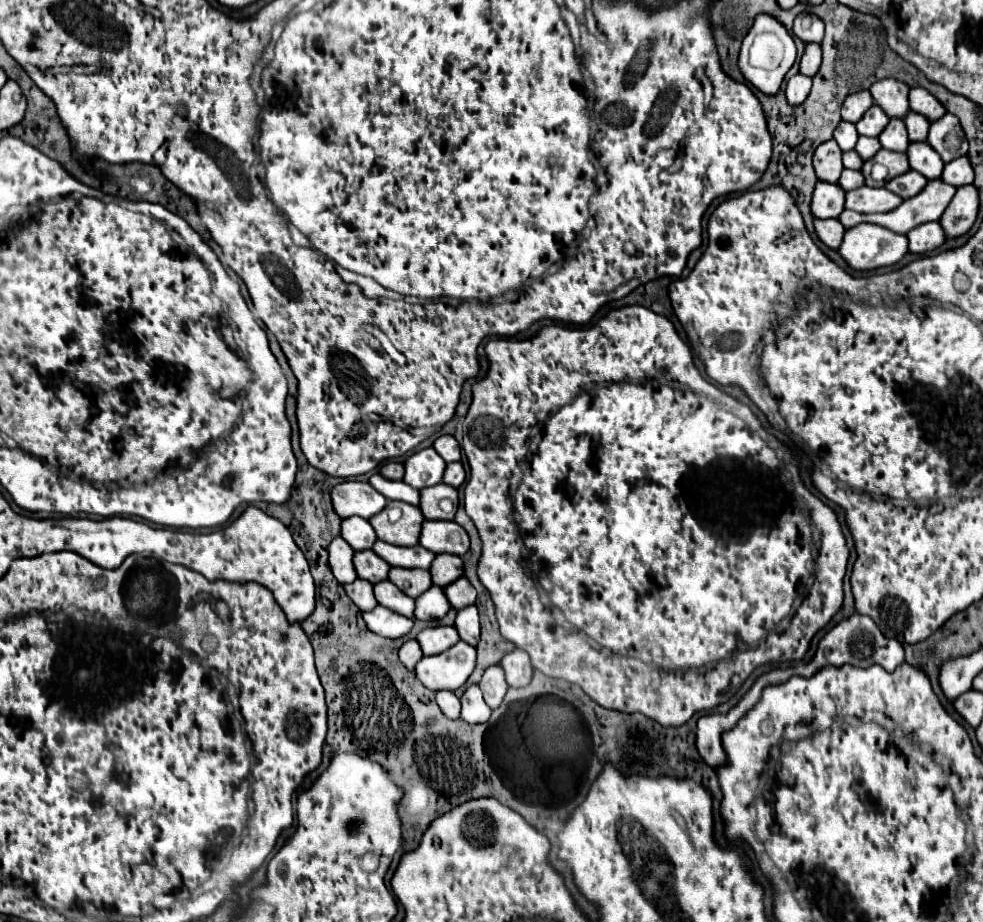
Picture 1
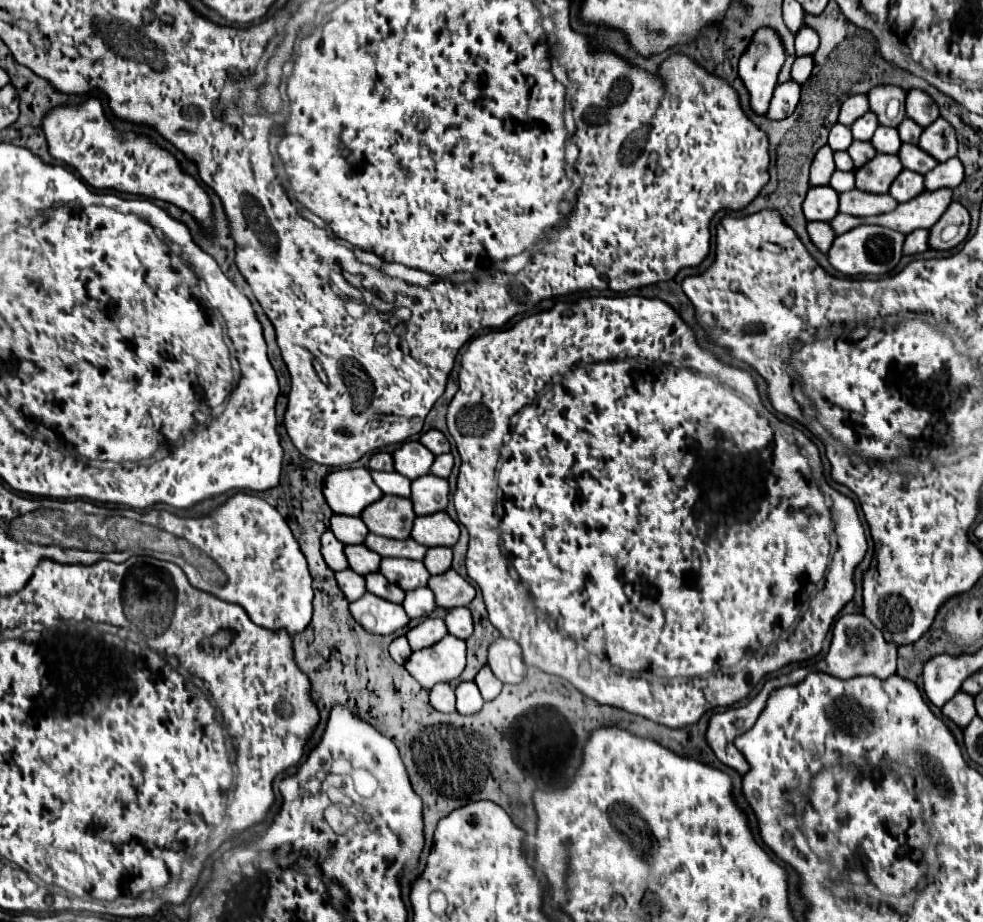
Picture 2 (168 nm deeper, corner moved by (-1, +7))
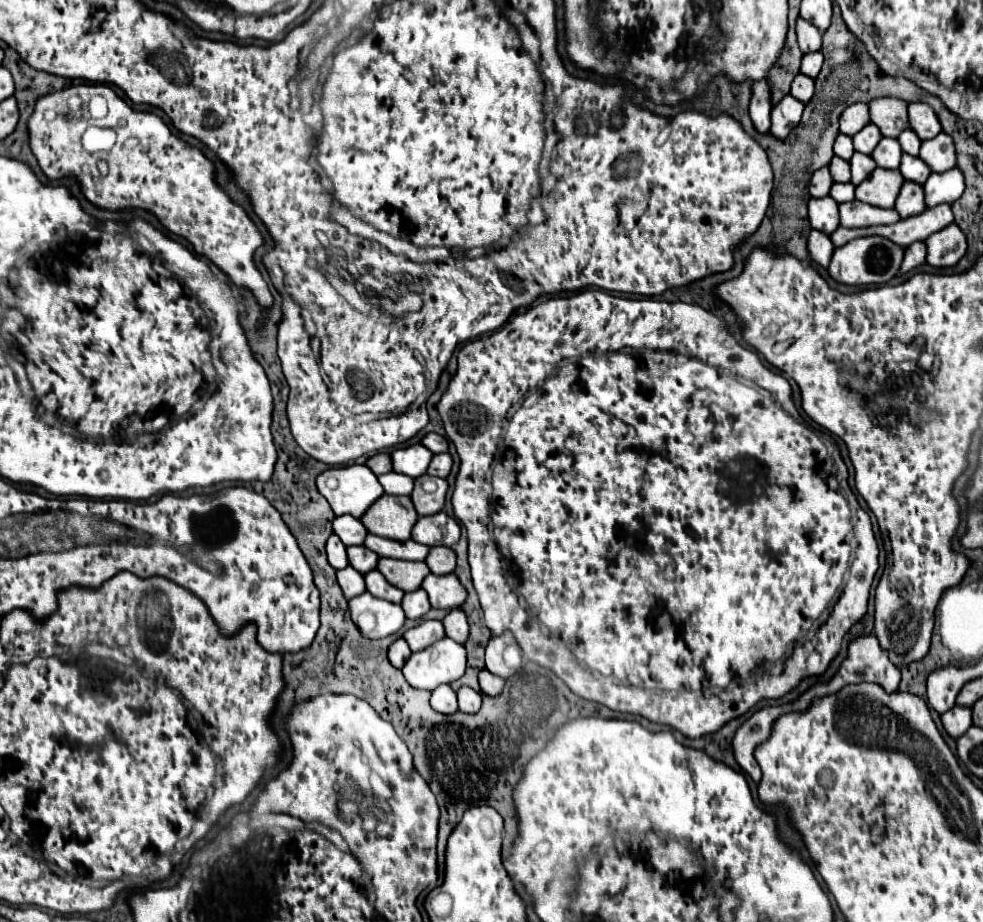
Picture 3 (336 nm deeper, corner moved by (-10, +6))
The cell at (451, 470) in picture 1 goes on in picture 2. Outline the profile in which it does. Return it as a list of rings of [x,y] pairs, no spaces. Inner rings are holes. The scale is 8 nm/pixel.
[[[439,454],[439,456],[435,456],[435,462],[431,466],[431,474],[439,476],[439,478],[447,478],[451,474],[451,468],[453,468],[453,456]]]

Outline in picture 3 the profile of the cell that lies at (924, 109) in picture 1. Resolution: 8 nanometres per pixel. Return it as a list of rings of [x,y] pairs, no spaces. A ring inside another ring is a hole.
[[[910,103],[908,105],[908,117],[910,117],[910,127],[916,131],[916,135],[922,141],[932,139],[942,131],[938,117],[934,115],[934,109],[926,103]]]

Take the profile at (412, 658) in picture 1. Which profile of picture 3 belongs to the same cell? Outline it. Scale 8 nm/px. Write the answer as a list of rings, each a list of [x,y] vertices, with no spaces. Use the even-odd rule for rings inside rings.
[[[400,637],[400,639],[396,639],[392,645],[390,645],[390,649],[388,649],[388,659],[390,659],[390,663],[394,665],[394,667],[398,667],[398,669],[402,669],[404,667],[404,663],[406,663],[406,659],[412,655],[412,651],[410,651],[410,647],[408,647],[408,643]]]

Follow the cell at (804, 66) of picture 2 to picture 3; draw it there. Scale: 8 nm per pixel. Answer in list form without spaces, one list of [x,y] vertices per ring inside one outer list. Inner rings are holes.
[[[796,75],[792,81],[792,91],[790,91],[796,99],[800,99],[802,103],[808,103],[814,95],[814,79],[810,79],[808,75]]]

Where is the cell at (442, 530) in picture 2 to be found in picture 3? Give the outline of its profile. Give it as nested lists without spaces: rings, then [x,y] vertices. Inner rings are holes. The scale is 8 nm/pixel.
[[[440,511],[430,517],[420,517],[412,529],[412,539],[428,547],[452,547],[460,539],[460,525]]]

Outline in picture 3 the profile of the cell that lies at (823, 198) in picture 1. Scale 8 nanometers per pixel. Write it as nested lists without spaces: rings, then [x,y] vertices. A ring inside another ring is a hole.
[[[830,197],[822,199],[810,199],[808,203],[808,215],[810,215],[810,225],[812,229],[818,229],[826,235],[838,229],[838,203]]]

